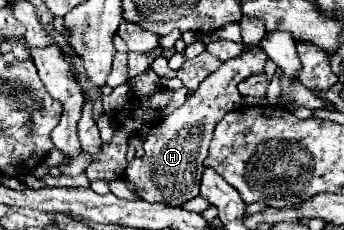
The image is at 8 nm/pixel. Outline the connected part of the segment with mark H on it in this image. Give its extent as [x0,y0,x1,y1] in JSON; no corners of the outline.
[125,46,267,206]

